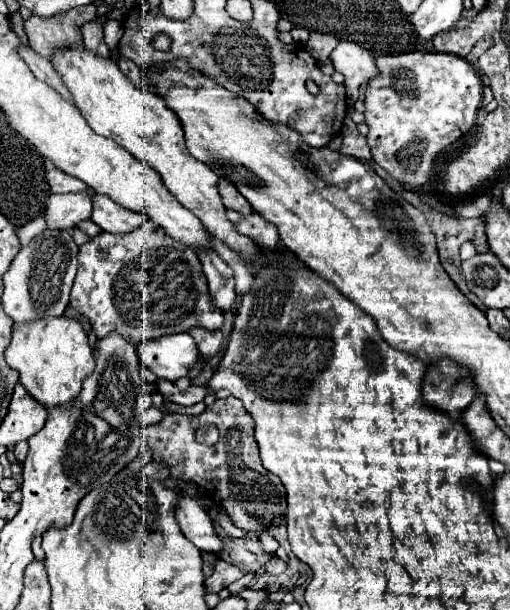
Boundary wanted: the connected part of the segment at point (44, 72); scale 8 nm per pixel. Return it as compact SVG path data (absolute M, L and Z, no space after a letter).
M20 47L20 57L28 63L28 67L32 69L32 73L40 79L40 81L44 81L44 83L48 83L50 87L54 87L66 101L70 101L70 103L74 103L74 99L72 99L72 95L70 95L70 91L68 91L68 87L64 87L64 81L60 79L60 75L56 73L56 69L52 67L52 63L48 63L48 59L44 59L44 57L40 57L40 55L36 55L30 47Z

